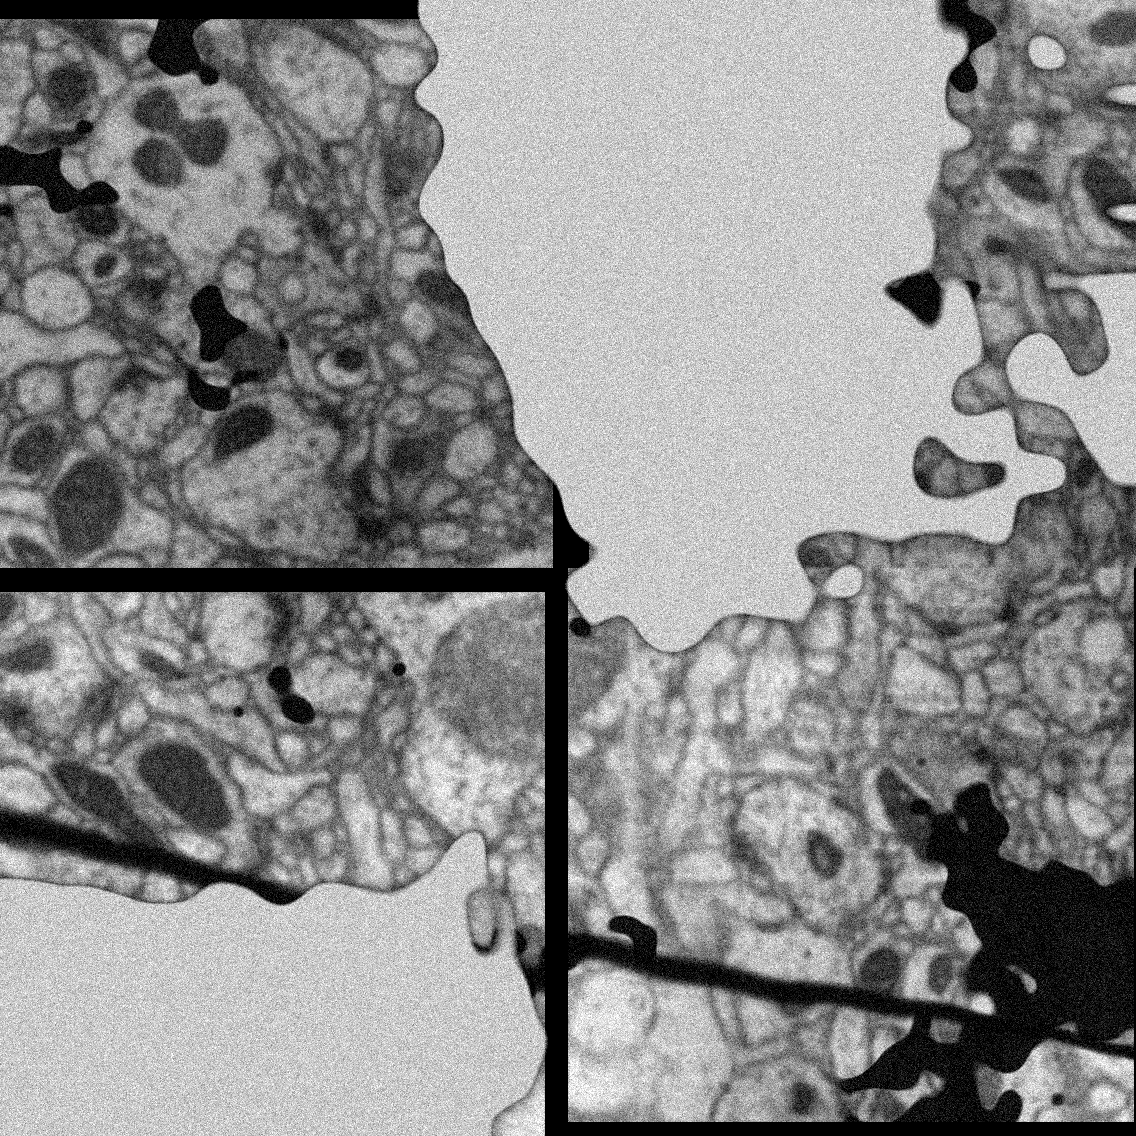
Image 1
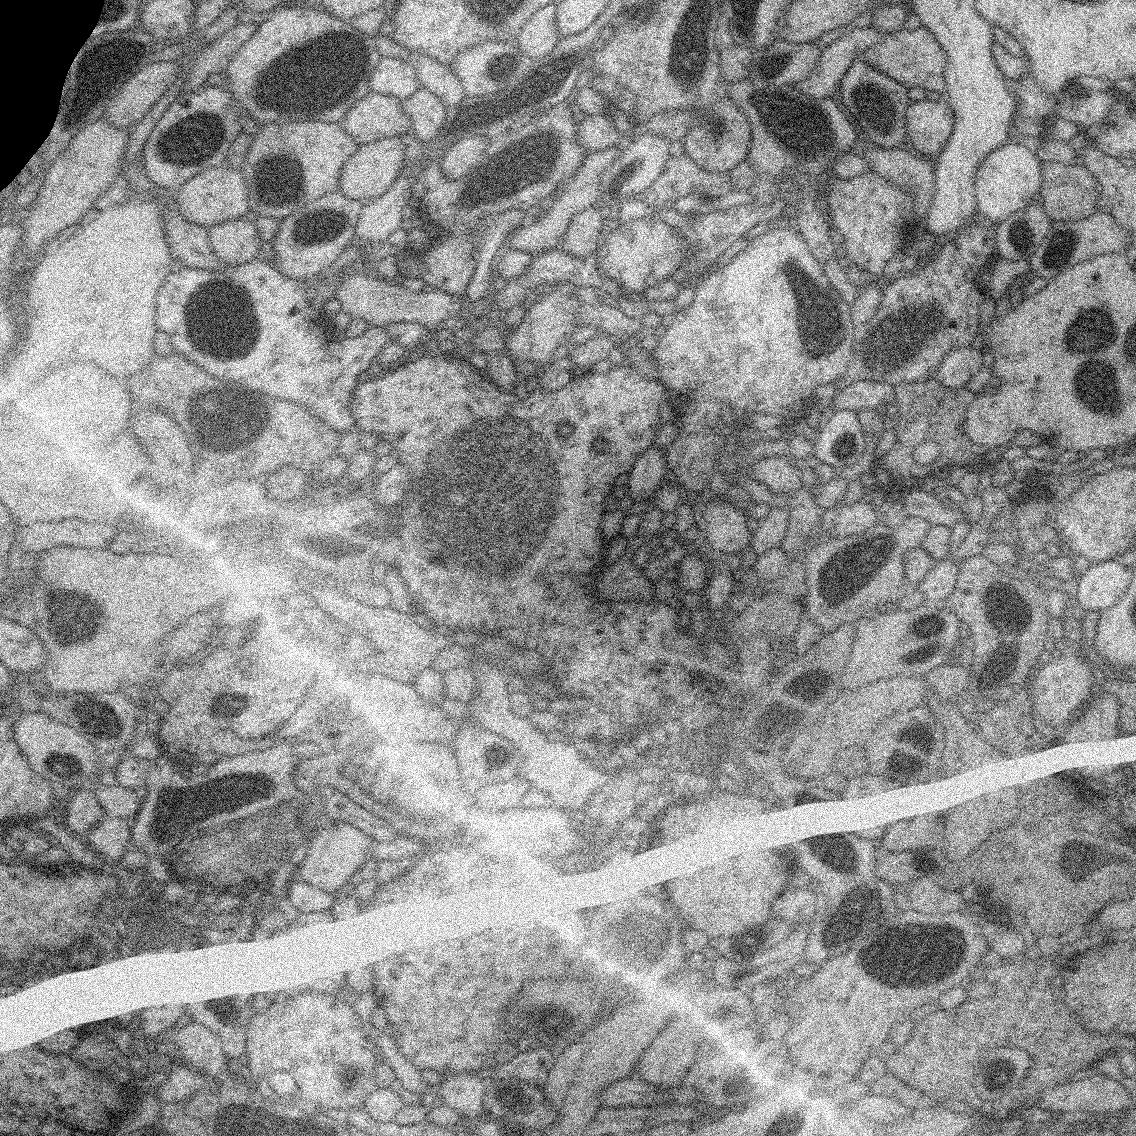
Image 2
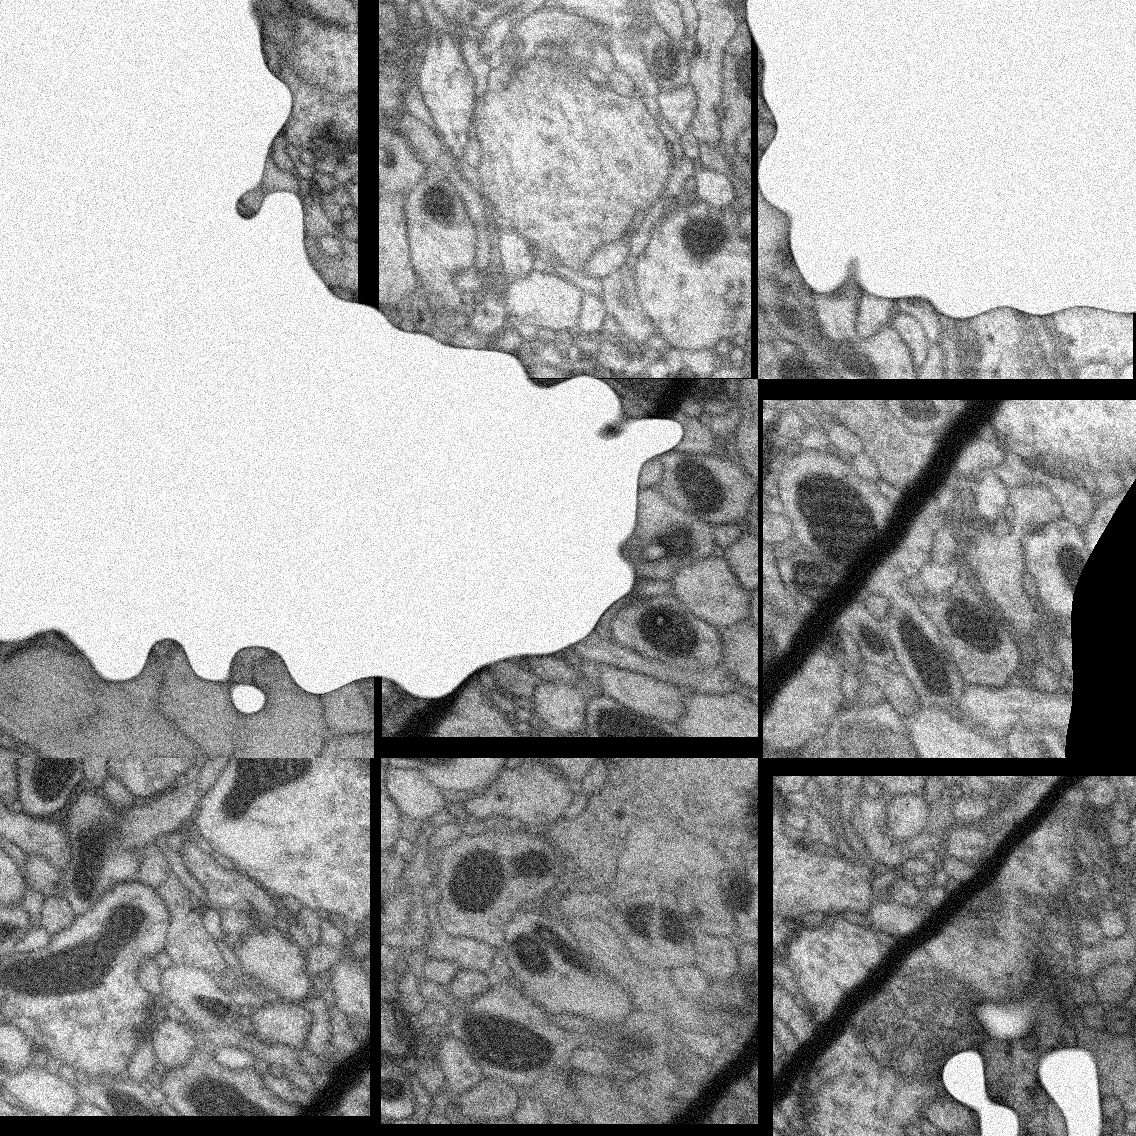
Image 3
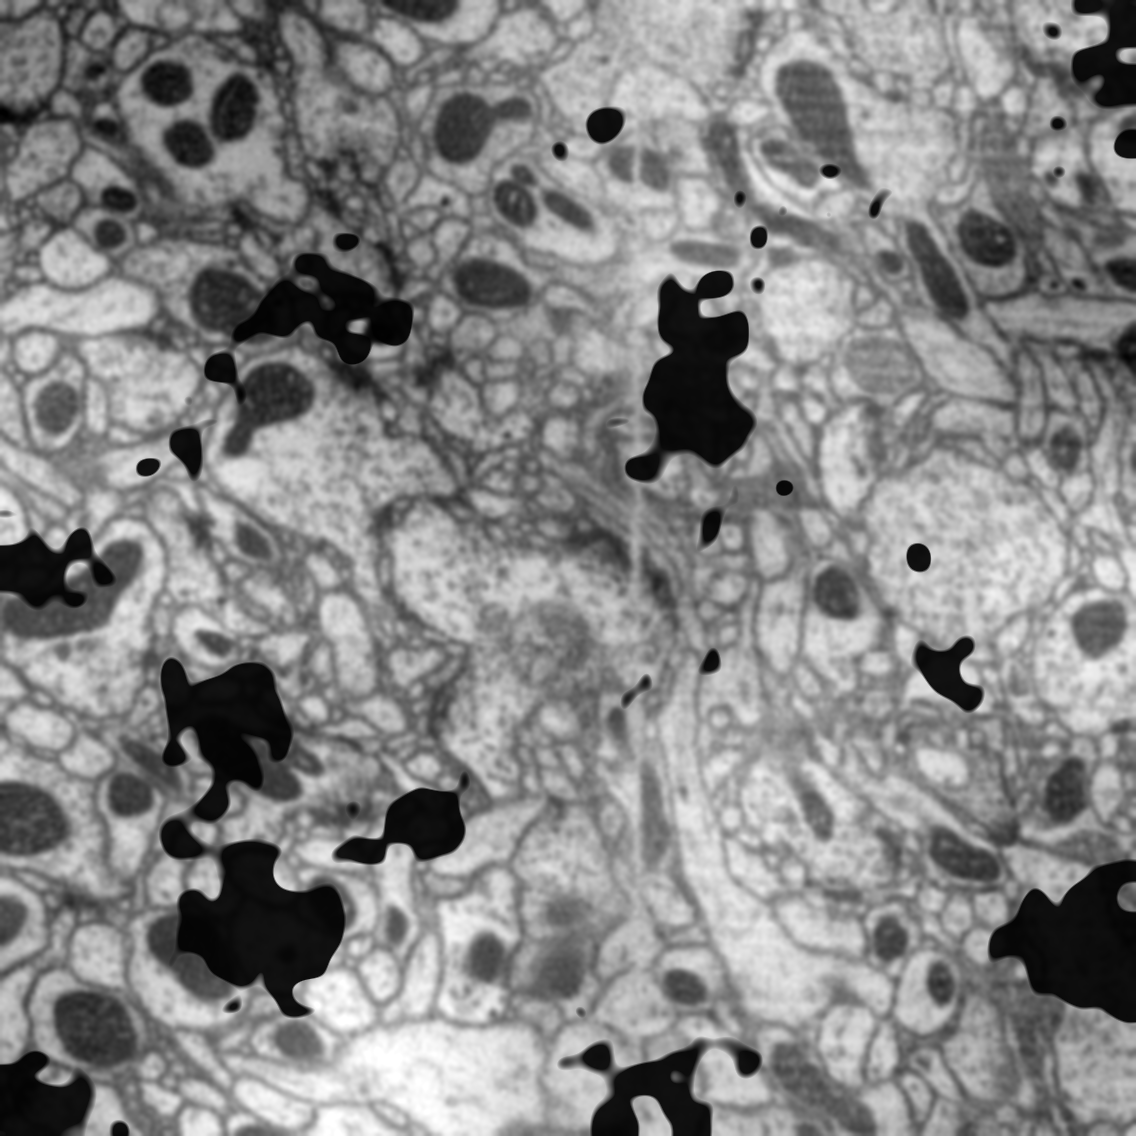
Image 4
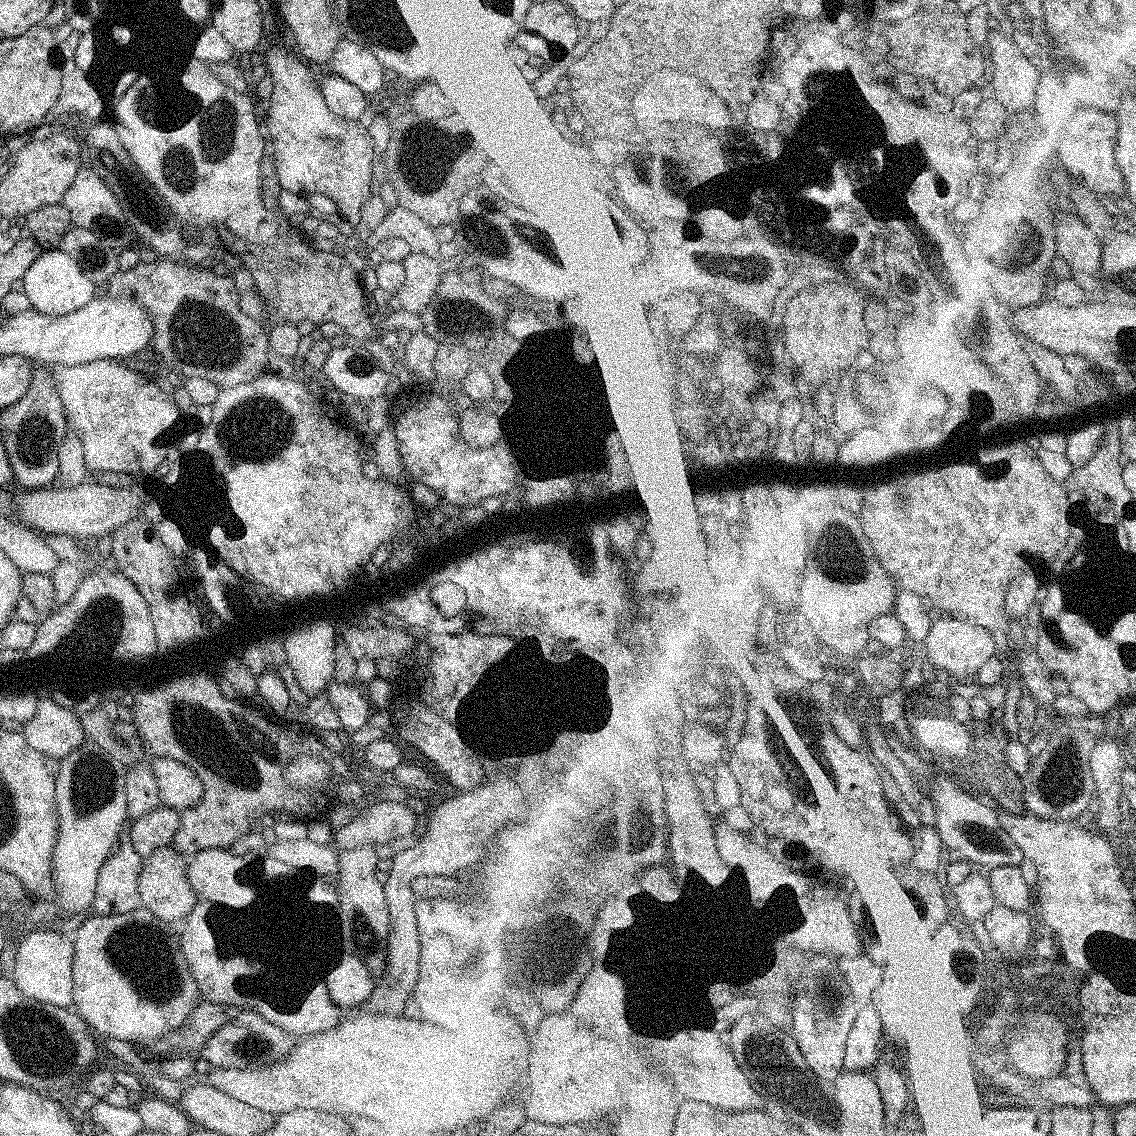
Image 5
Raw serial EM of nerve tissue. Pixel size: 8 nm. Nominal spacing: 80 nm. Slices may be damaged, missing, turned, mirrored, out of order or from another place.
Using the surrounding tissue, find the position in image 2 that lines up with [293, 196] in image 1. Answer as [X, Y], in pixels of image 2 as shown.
[1016, 447]

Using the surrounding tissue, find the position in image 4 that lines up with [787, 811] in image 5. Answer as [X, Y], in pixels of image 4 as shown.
[793, 827]

